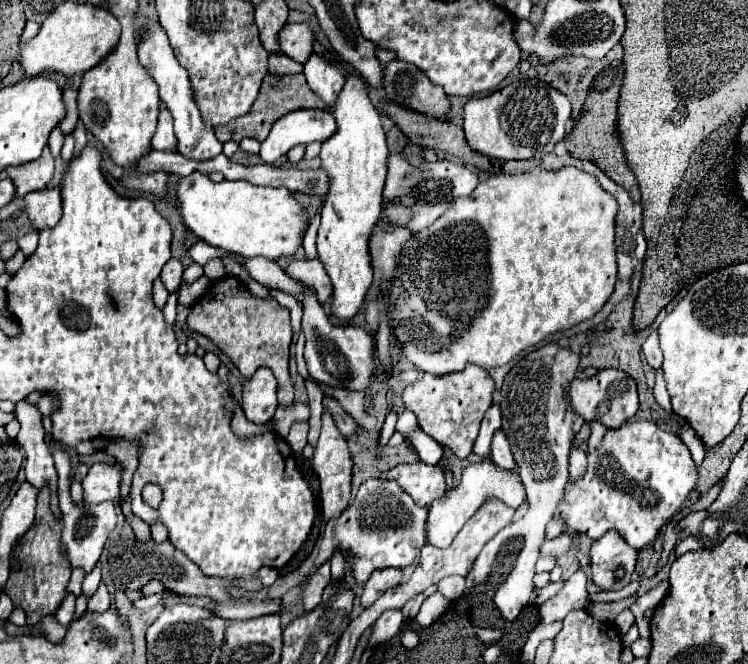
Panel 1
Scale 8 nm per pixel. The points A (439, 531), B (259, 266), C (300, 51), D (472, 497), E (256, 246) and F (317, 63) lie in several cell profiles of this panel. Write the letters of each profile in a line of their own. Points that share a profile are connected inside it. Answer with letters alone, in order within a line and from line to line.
A D
B
C
E
F

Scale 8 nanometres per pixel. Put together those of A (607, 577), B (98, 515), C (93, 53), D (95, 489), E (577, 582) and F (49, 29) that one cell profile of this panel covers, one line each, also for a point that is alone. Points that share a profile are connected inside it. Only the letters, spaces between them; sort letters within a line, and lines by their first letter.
A
B
C F
D
E

